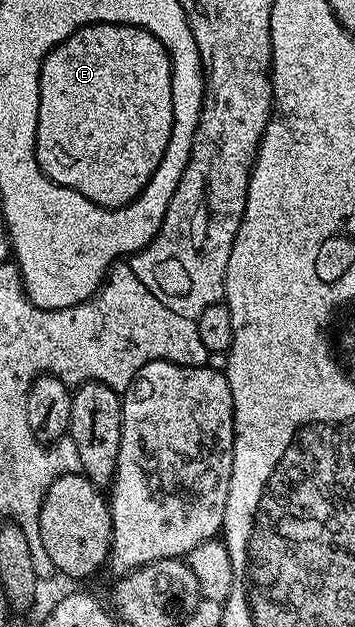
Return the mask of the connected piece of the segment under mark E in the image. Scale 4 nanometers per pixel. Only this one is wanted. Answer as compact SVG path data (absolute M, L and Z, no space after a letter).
M86 25L44 57L38 83L36 161L56 185L78 191L103 209L121 209L158 171L173 123L172 64L166 47L150 31L133 25Z

